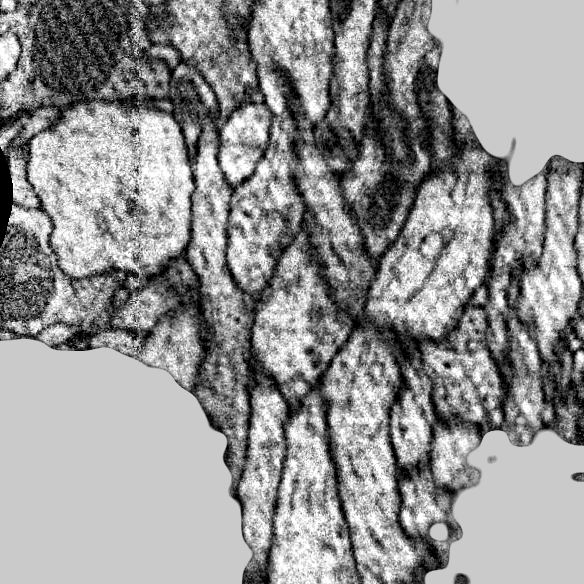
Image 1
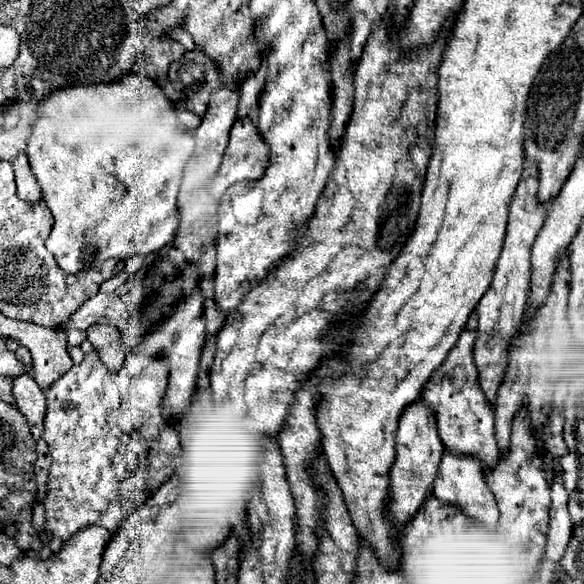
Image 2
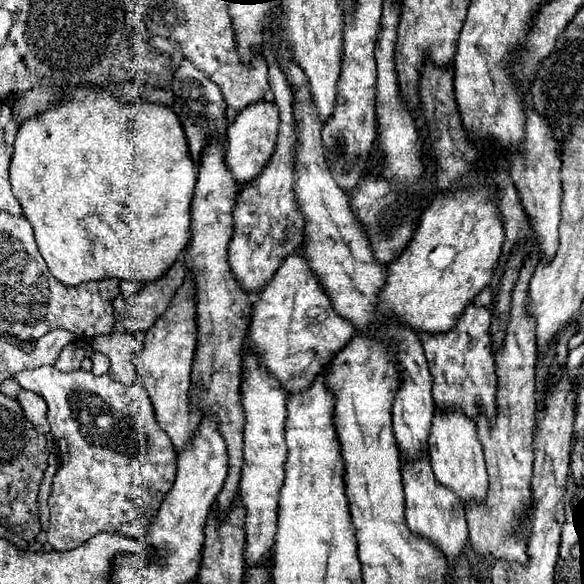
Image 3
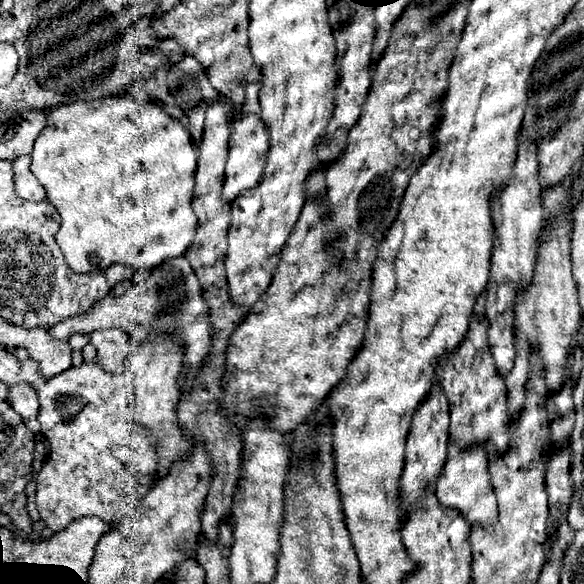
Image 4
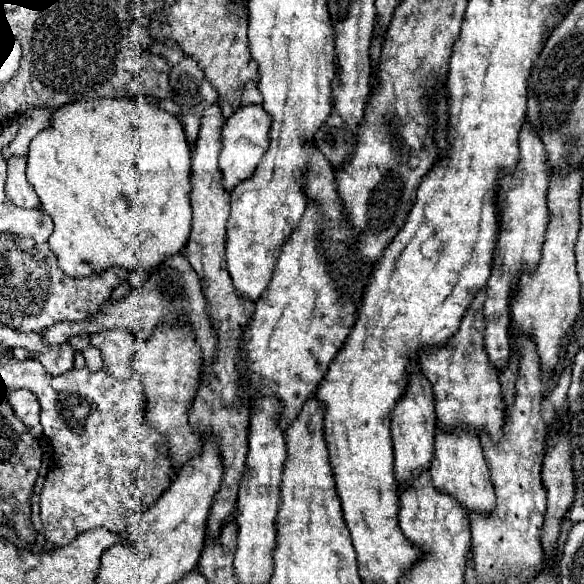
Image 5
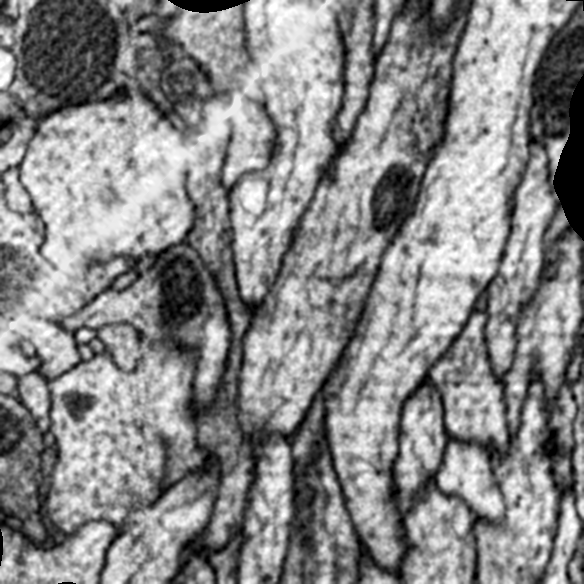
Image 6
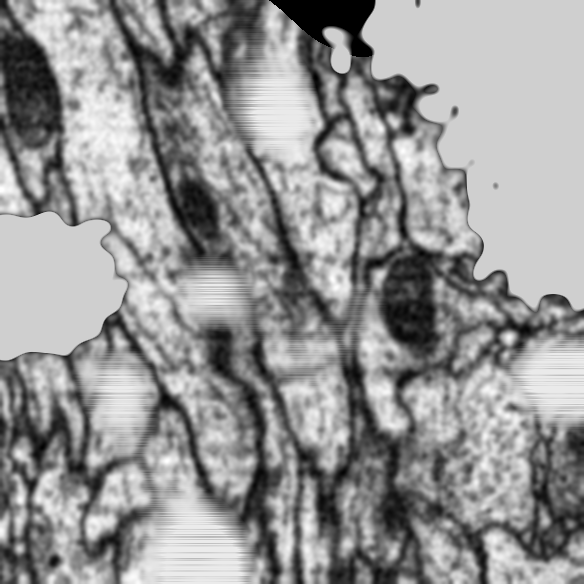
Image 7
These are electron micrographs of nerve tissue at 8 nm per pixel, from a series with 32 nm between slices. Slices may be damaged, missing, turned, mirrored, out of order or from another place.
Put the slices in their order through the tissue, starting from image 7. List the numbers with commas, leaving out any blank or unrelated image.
7, 2, 6, 4, 5, 1, 3

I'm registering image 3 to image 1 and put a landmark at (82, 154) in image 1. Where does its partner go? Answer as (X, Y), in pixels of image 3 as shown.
(67, 148)

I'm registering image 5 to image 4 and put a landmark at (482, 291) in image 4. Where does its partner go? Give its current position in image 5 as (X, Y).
(481, 290)

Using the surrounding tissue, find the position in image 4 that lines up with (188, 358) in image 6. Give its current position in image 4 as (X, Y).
(171, 359)

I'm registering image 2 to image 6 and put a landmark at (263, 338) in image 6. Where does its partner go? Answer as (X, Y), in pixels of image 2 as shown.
(235, 335)

